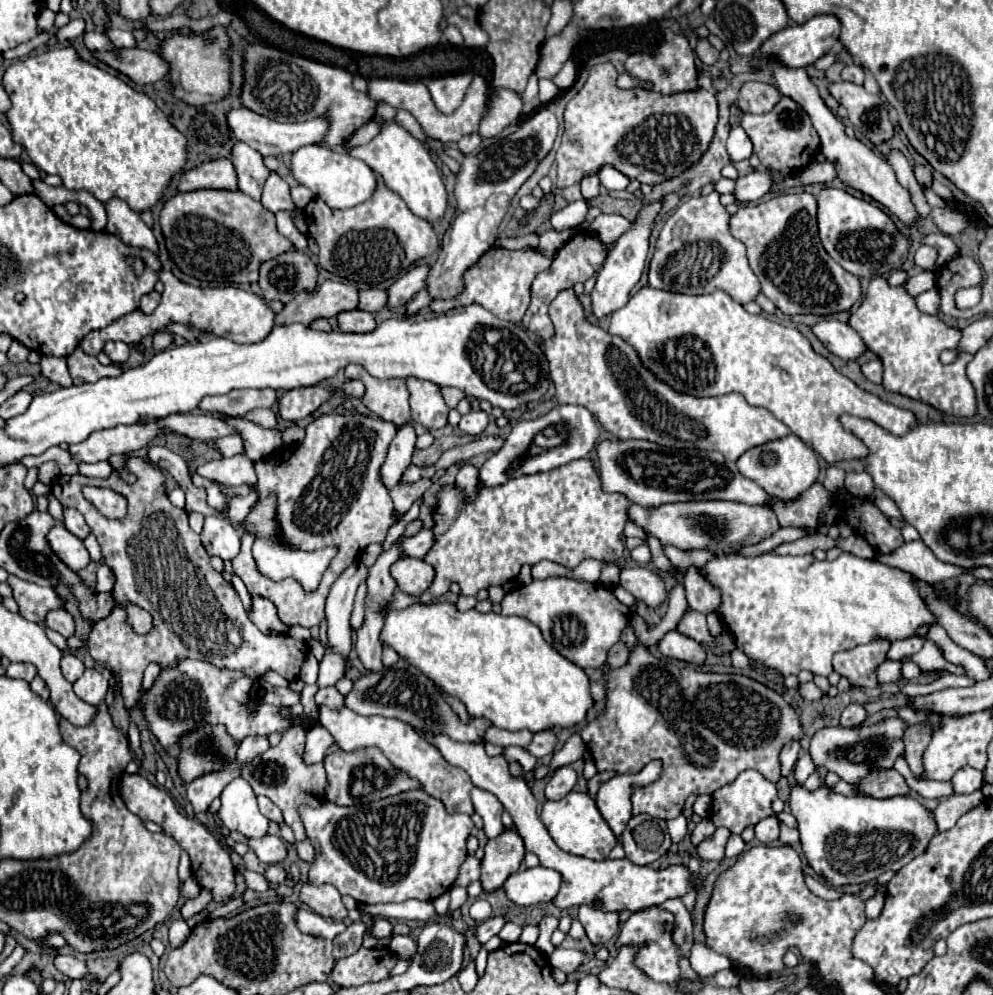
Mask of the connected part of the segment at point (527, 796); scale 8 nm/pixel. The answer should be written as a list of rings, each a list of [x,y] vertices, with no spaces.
[[[428,738],[428,740],[440,750],[440,754],[444,754],[446,762],[452,762],[452,766],[464,768],[470,774],[474,786],[492,792],[502,802],[502,806],[510,812],[510,816],[518,828],[518,834],[524,840],[526,850],[534,852],[540,858],[542,866],[552,868],[562,874],[562,878],[564,878],[562,890],[554,898],[554,906],[558,906],[560,910],[588,904],[588,906],[596,906],[598,910],[618,910],[618,912],[632,910],[632,912],[636,912],[646,906],[662,904],[668,898],[680,898],[688,892],[688,888],[690,888],[688,874],[690,872],[686,866],[668,866],[664,870],[652,870],[648,866],[632,864],[628,858],[624,858],[624,860],[606,858],[602,862],[596,862],[596,860],[574,856],[574,854],[560,850],[536,812],[536,798],[532,796],[528,784],[524,780],[510,776],[508,762],[502,756],[490,758],[484,752],[484,746],[464,746],[462,742],[448,742],[448,738]]]

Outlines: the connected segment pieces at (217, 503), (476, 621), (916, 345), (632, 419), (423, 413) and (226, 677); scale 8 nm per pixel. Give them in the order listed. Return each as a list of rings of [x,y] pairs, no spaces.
[[[192,472],[192,482],[194,482],[194,486],[200,486],[200,488],[206,490],[206,502],[208,502],[210,508],[220,510],[220,512],[228,508],[228,504],[230,504],[232,498],[222,492],[222,488],[220,488],[218,482],[208,480],[208,478],[202,478],[202,476],[198,476],[196,472]]]
[[[418,602],[404,610],[386,606],[380,642],[394,648],[400,658],[416,666],[438,688],[458,698],[470,716],[488,718],[496,728],[502,730],[540,732],[554,726],[570,728],[580,724],[594,704],[590,698],[590,682],[584,670],[552,650],[552,646],[544,642],[540,628],[520,616],[502,616],[496,612],[480,614],[474,608],[460,612],[452,602]]]
[[[872,278],[868,294],[854,310],[848,324],[864,338],[866,346],[880,356],[884,364],[886,390],[898,392],[912,400],[922,398],[920,402],[926,402],[936,410],[956,418],[968,418],[976,414],[976,396],[964,374],[964,366],[972,360],[972,354],[960,354],[952,364],[942,364],[938,358],[942,350],[956,348],[956,342],[960,342],[960,330],[948,328],[940,318],[920,312],[904,286],[892,288],[888,286],[886,278]]]
[[[572,288],[562,290],[550,302],[548,316],[554,324],[554,336],[544,342],[544,354],[550,362],[550,376],[556,386],[558,404],[580,404],[588,408],[598,418],[598,422],[604,426],[604,430],[614,434],[618,440],[636,438],[636,440],[648,440],[648,442],[668,446],[668,448],[678,448],[678,450],[692,450],[692,448],[718,450],[724,458],[734,462],[746,450],[754,446],[762,446],[770,440],[792,434],[790,428],[782,424],[780,420],[776,420],[766,408],[750,406],[742,394],[696,398],[690,394],[676,392],[672,386],[658,380],[646,366],[642,366],[636,350],[630,344],[626,344],[620,336],[612,336],[598,324],[590,324],[584,318],[582,302],[578,300]]]
[[[406,378],[406,388],[410,394],[410,412],[412,422],[422,424],[424,428],[444,428],[448,422],[448,406],[440,394],[440,388],[432,382]]]
[[[184,660],[174,668],[162,670],[154,686],[142,694],[142,702],[146,706],[144,718],[148,722],[150,732],[158,738],[158,742],[170,752],[170,756],[180,754],[180,736],[188,730],[194,730],[202,724],[224,724],[232,738],[242,740],[250,734],[268,736],[278,730],[286,730],[292,724],[284,722],[276,714],[276,706],[260,704],[254,718],[248,716],[246,704],[250,702],[250,686],[254,682],[244,674],[232,674],[232,670],[220,670],[208,662],[200,660]]]

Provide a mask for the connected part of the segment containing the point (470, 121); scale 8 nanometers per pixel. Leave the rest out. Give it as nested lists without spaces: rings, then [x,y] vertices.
[[[474,76],[470,88],[466,90],[464,102],[462,106],[452,114],[452,116],[444,116],[436,110],[428,88],[422,82],[404,82],[404,80],[392,80],[392,78],[378,78],[378,80],[368,80],[368,98],[372,98],[374,102],[384,102],[390,104],[394,108],[402,108],[406,112],[410,112],[422,126],[422,130],[430,136],[436,138],[444,144],[450,142],[458,142],[464,134],[472,134],[478,132],[478,124],[480,124],[480,114],[484,112],[484,102],[486,102],[486,92],[488,92],[488,84],[484,82],[482,76]]]

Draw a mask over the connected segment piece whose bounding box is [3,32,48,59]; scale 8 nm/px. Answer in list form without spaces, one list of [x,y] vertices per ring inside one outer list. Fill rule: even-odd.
[[[44,32],[44,34],[39,34],[38,36],[35,36],[32,40],[29,40],[28,42],[20,44],[19,46],[17,46],[17,48],[10,49],[8,51],[9,54],[3,53],[3,56],[5,59],[25,58],[30,54],[30,52],[34,48],[42,44],[46,44],[46,42],[48,42],[48,34]]]

